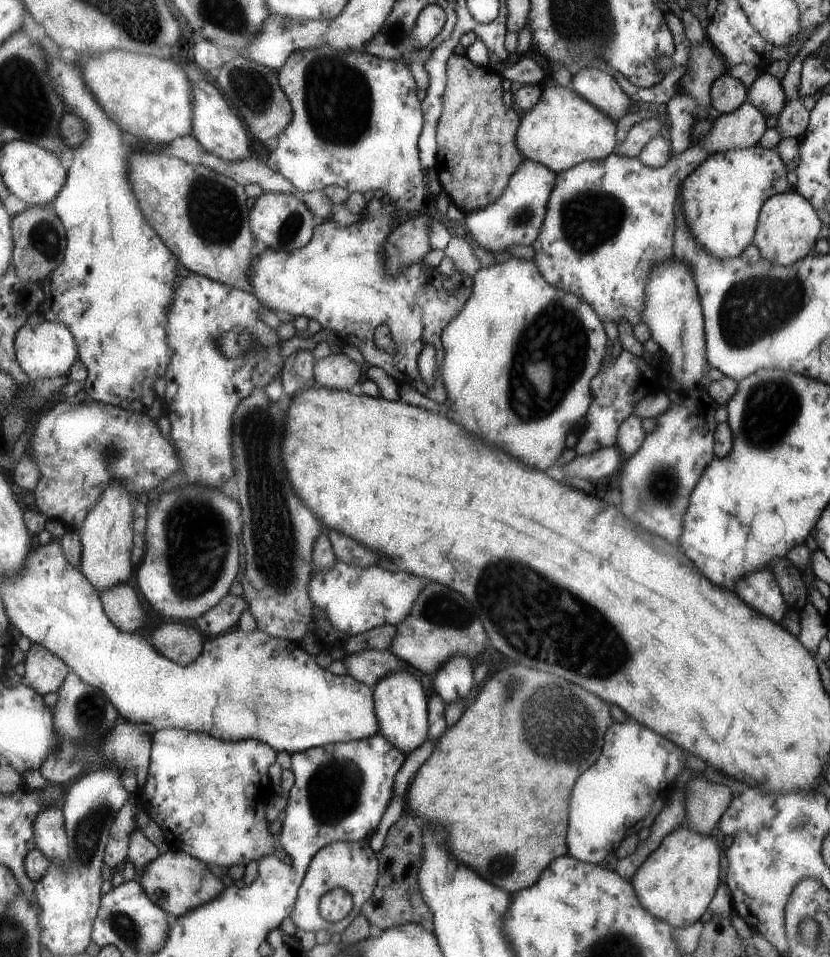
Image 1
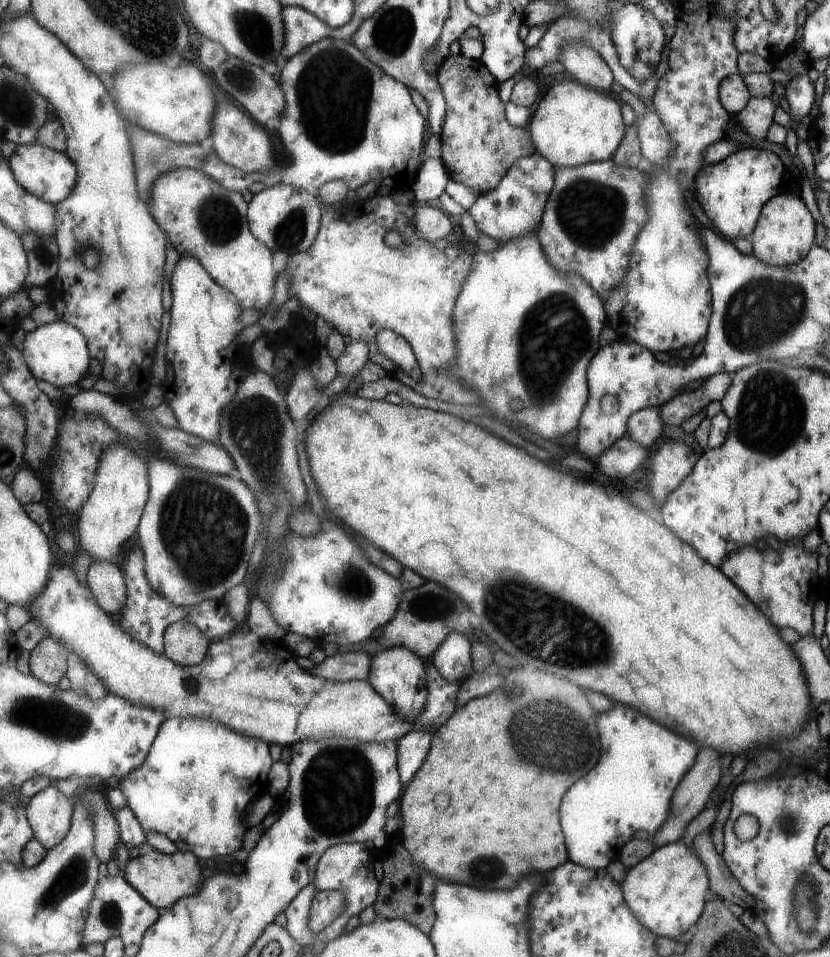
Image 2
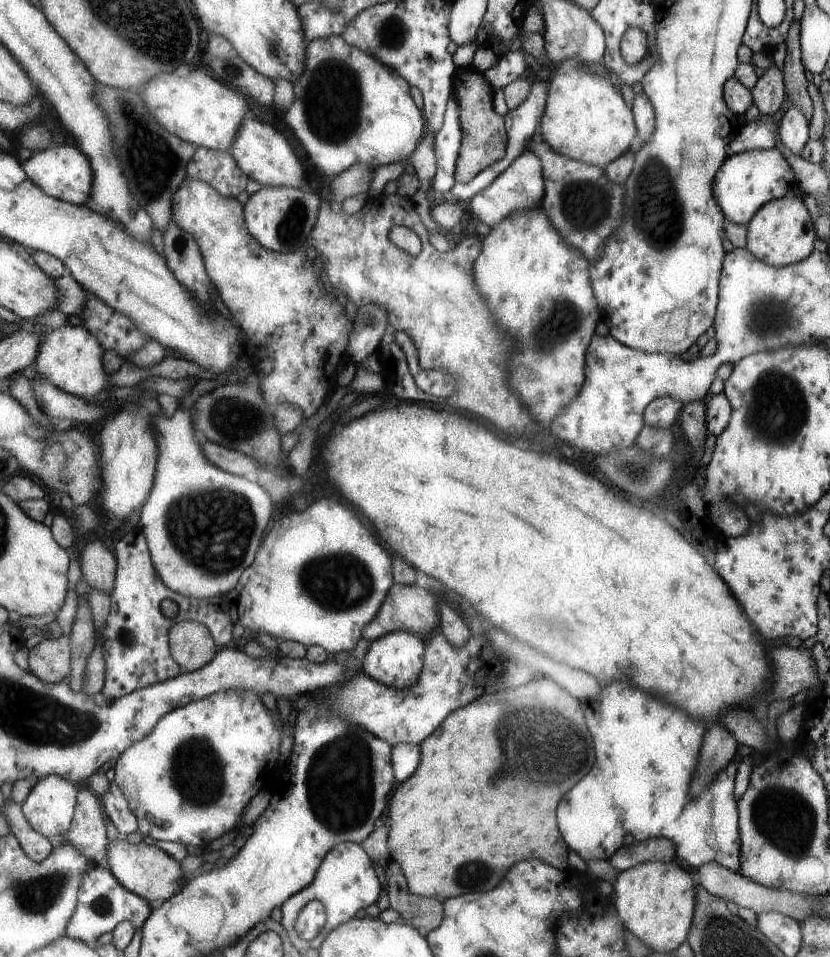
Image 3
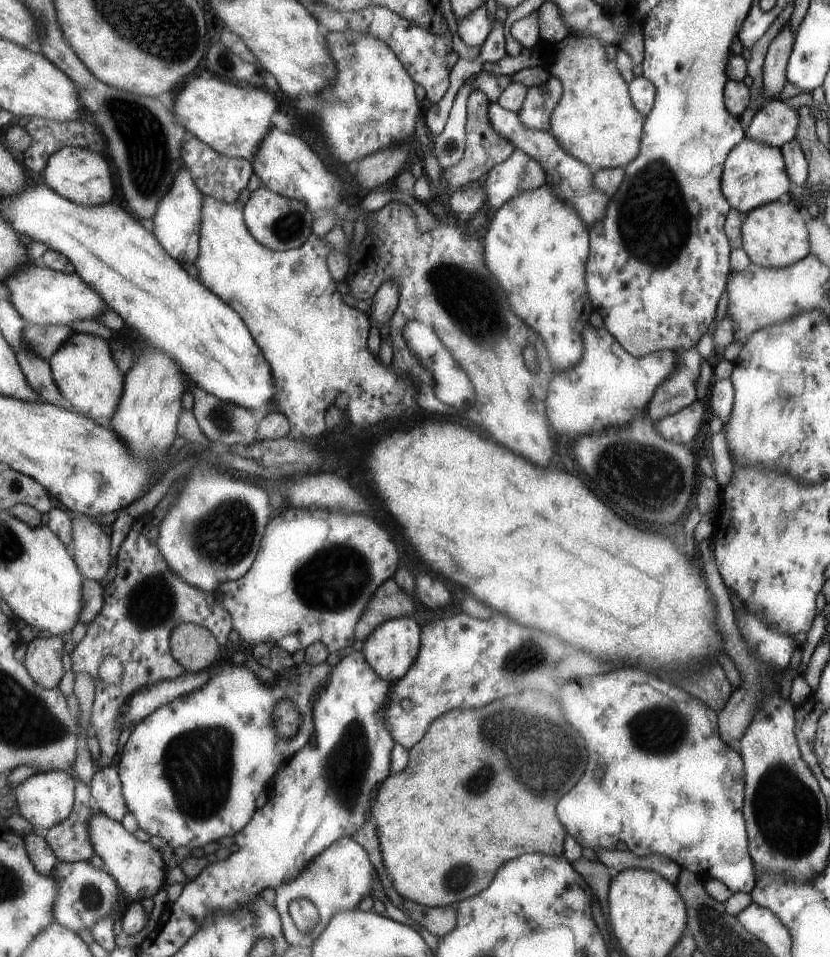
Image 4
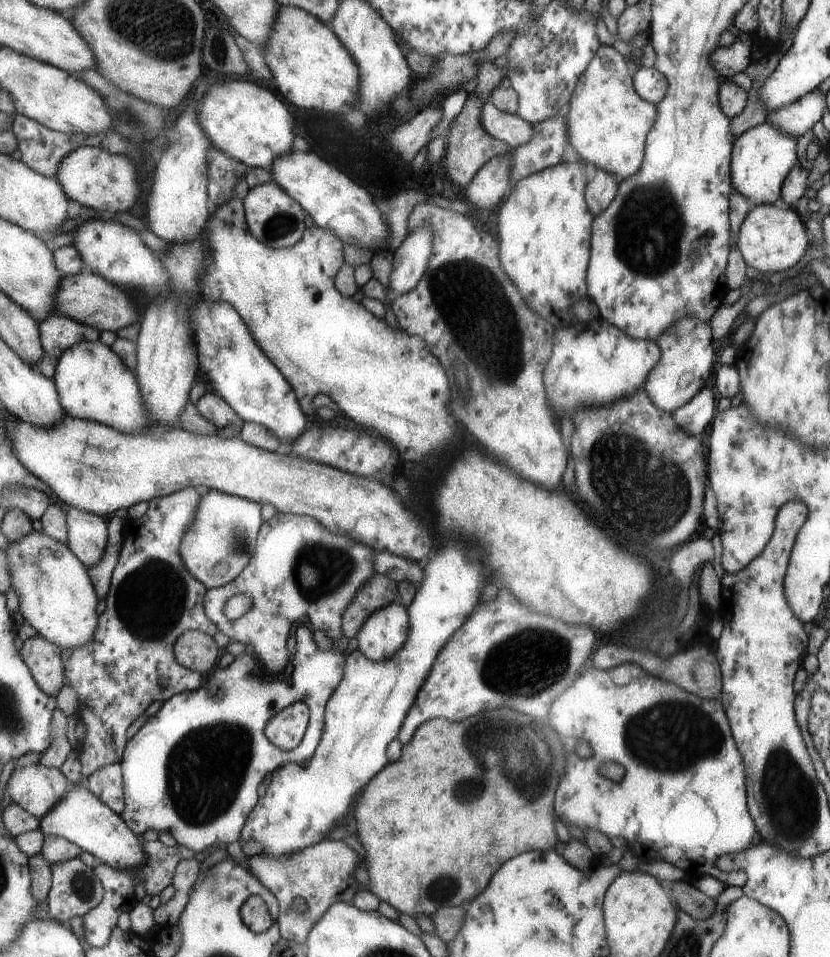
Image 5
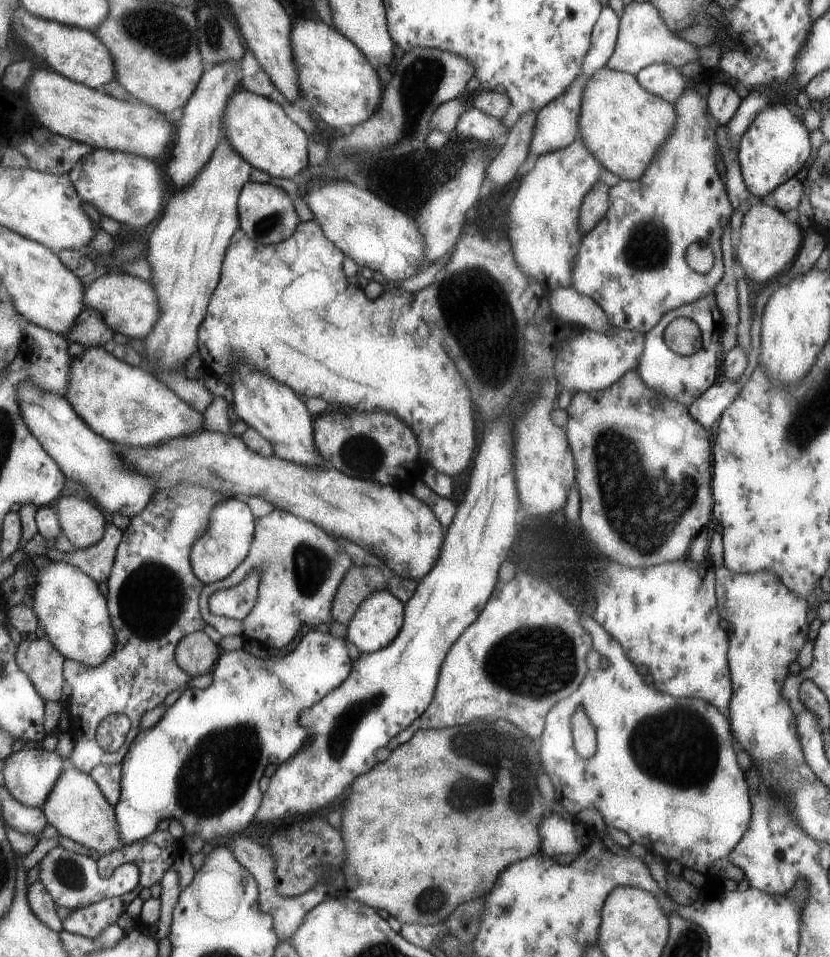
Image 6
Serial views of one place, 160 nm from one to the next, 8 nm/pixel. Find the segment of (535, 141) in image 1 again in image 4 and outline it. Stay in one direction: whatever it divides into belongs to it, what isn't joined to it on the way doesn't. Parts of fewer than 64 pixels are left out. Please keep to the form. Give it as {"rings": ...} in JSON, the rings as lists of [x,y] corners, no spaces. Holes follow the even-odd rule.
{"rings":[[[567,34],[554,44],[552,60],[549,58],[545,62],[549,76],[559,79],[563,88],[560,100],[552,110],[548,132],[573,158],[597,169],[629,164],[639,154],[644,126],[644,116],[634,106],[628,94],[628,84],[621,78],[614,60],[606,60],[604,48],[603,43],[595,37],[577,39]]]}

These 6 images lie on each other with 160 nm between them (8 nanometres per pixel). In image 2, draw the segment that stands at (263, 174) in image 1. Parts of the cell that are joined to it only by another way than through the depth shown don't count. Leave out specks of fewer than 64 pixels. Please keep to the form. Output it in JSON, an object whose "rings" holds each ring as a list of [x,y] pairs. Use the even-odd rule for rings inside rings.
{"rings":[[[131,125],[129,128],[132,146],[134,148],[134,161],[136,162],[137,180],[140,195],[150,202],[150,194],[153,183],[162,177],[164,172],[176,168],[201,169],[209,154],[199,146],[191,143],[176,143],[164,136],[151,132],[139,125]]]}

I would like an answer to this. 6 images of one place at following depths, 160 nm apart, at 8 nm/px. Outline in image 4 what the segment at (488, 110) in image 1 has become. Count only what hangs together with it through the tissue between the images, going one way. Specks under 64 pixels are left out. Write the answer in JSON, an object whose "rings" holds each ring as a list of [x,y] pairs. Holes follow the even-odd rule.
{"rings":[[[472,90],[466,100],[465,142],[464,151],[459,161],[443,171],[443,178],[451,188],[459,189],[469,186],[485,176],[486,172],[496,164],[503,162],[513,154],[514,146],[500,134],[496,134],[487,118],[489,100],[482,90]]]}

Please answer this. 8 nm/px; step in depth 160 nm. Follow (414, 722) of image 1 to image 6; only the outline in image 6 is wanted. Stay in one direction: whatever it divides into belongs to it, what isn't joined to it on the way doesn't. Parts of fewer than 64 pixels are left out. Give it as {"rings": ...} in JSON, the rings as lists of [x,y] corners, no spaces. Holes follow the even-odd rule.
{"rings":[[[377,590],[360,605],[355,616],[347,624],[345,640],[355,645],[359,653],[373,653],[385,649],[403,628],[404,606],[391,591]]]}

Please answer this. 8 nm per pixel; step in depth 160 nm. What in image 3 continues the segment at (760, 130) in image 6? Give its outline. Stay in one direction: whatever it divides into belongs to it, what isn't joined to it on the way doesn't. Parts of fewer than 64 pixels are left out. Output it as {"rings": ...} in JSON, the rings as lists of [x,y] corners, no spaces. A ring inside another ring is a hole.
{"rings":[[[775,147],[772,149],[749,149],[740,153],[726,156],[712,182],[712,194],[724,214],[725,221],[733,224],[746,225],[755,216],[761,205],[772,199],[790,195],[791,186],[796,184],[795,174],[787,159]]]}

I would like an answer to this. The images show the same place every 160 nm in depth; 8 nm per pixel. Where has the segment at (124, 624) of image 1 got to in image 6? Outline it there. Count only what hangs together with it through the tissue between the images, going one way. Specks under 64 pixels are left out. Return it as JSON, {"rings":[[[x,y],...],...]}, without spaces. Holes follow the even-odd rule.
{"rings":[[[86,495],[63,496],[55,508],[62,532],[77,549],[96,546],[105,537],[109,517]]]}

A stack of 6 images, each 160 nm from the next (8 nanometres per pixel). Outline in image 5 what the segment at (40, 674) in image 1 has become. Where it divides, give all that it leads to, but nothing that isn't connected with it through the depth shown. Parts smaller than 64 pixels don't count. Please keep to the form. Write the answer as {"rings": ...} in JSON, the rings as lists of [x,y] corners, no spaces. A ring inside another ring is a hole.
{"rings":[[[39,634],[25,640],[20,649],[39,686],[53,696],[57,696],[65,686],[67,676],[61,649],[58,644]]]}

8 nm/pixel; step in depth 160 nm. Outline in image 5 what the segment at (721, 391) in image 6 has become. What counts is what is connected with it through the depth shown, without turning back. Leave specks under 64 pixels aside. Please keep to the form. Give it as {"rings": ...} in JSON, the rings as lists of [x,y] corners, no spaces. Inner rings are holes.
{"rings":[[[711,386],[699,390],[689,402],[677,408],[672,414],[673,419],[689,434],[699,436],[701,430],[715,417],[715,394]]]}

